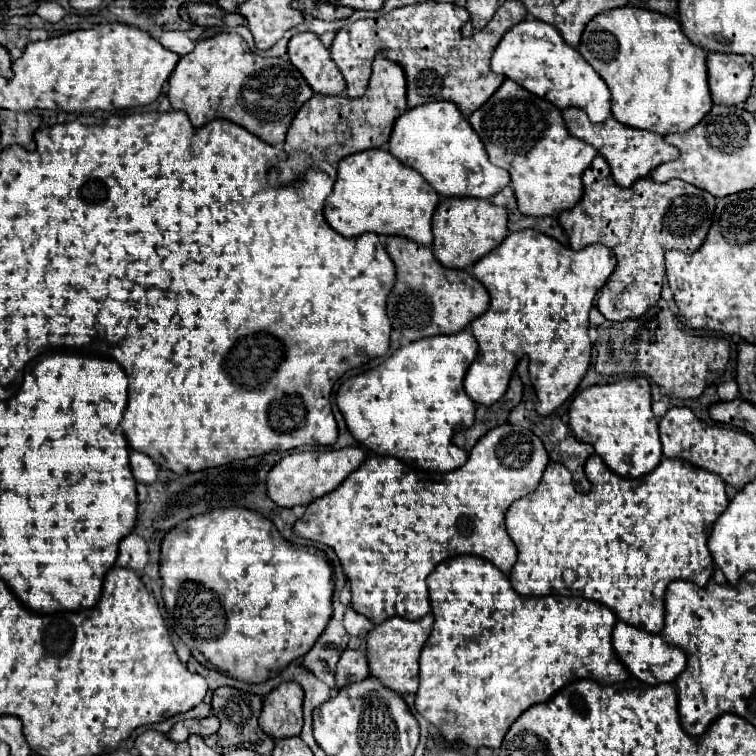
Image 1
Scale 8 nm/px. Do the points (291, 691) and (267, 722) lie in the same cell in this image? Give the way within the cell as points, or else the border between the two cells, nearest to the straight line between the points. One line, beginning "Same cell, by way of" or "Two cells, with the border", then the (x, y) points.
Same cell, by way of (270, 714)

